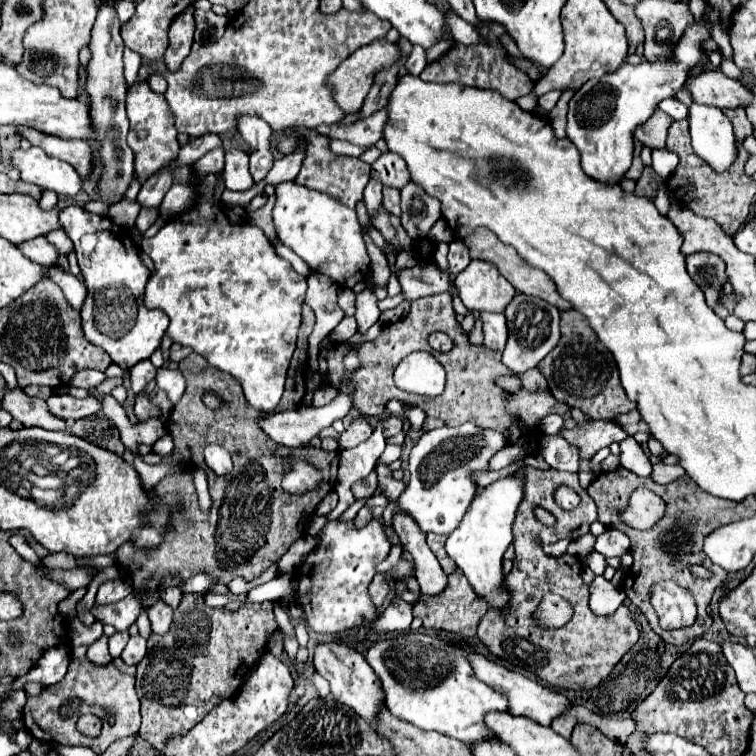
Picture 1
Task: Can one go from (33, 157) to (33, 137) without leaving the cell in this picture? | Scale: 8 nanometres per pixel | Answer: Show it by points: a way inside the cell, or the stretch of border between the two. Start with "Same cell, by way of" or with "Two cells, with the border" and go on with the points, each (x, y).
Two cells, with the border (32, 146), (40, 147), (46, 154), (71, 164), (83, 181)

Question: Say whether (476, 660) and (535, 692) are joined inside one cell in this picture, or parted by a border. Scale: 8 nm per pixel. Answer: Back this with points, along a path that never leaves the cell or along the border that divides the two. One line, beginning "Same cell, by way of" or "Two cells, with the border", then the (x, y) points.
Same cell, by way of (504, 682)

